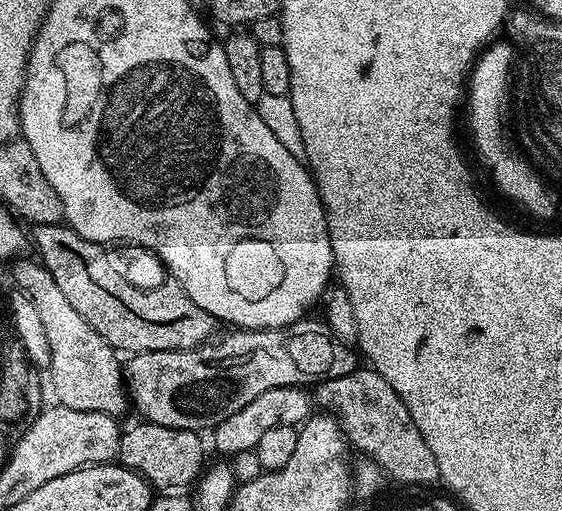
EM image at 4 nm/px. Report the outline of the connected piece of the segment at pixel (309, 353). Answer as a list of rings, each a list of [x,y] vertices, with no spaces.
[[[304,319],[276,329],[232,328],[231,333],[216,336],[205,345],[179,351],[149,351],[137,353],[125,365],[125,384],[132,406],[139,408],[139,417],[157,423],[161,427],[177,427],[196,431],[214,430],[231,415],[237,415],[241,407],[253,403],[257,395],[273,391],[277,387],[314,387],[319,382],[341,379],[360,368],[356,350],[337,335],[333,335],[322,320]]]

